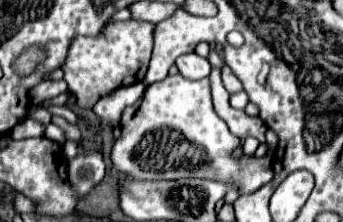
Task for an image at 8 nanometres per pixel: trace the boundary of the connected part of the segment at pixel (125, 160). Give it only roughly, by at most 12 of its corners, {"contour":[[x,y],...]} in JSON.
{"contour":[[209,79],[149,85],[111,159],[139,179],[253,193],[271,157],[241,155]]}

